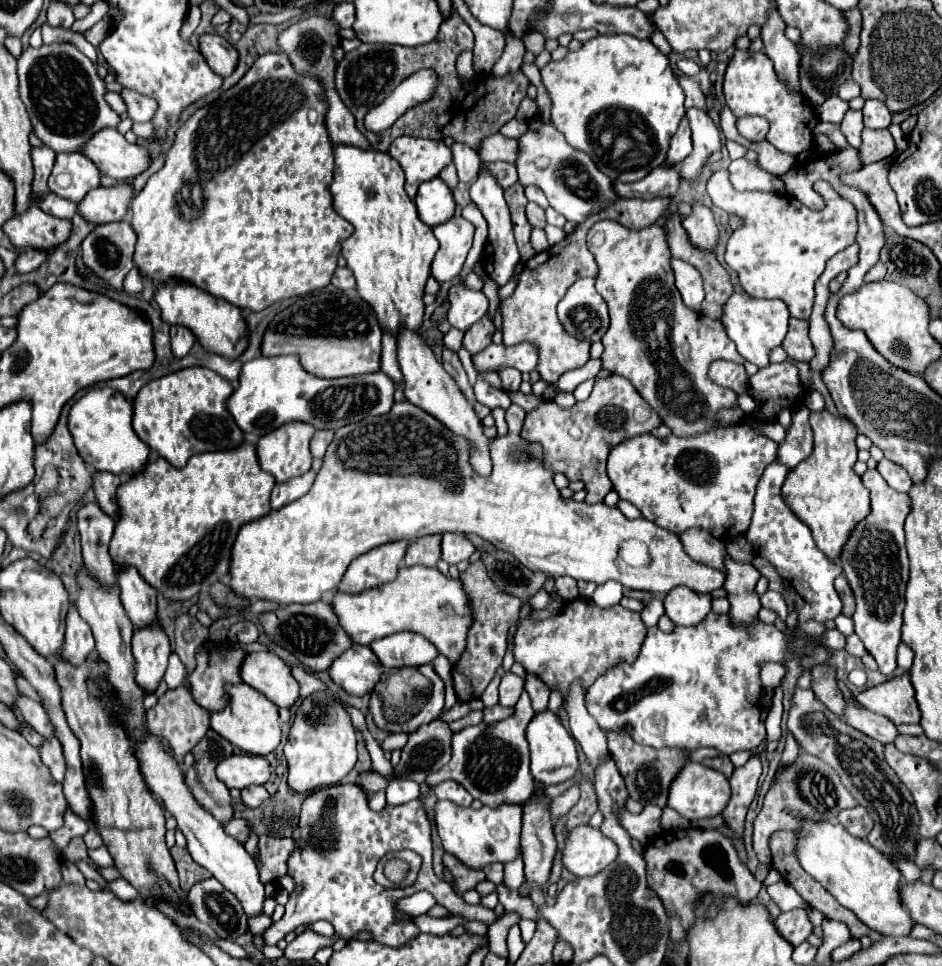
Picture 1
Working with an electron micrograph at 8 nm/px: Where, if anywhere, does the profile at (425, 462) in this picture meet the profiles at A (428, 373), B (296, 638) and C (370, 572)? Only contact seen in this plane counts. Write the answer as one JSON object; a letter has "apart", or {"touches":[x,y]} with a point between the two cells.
{"A":{"touches":[459,436]},"B":{"touches":[301,603]},"C":{"touches":[365,554]}}

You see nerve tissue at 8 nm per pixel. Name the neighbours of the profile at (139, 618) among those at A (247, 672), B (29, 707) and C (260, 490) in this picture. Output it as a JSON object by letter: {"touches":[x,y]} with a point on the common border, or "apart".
{"A":"apart","B":"apart","C":{"touches":[140,575]}}

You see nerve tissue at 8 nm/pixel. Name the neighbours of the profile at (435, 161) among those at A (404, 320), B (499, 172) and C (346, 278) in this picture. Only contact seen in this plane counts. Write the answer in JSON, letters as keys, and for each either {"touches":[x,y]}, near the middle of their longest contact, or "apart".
{"A":{"touches":[403,174]},"B":"apart","C":"apart"}

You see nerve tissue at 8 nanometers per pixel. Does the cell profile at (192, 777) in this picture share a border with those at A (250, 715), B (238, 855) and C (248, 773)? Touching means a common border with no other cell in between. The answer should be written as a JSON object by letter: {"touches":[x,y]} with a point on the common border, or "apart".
{"A":{"touches":[222,737]},"B":{"touches":[198,801]},"C":{"touches":[218,776]}}

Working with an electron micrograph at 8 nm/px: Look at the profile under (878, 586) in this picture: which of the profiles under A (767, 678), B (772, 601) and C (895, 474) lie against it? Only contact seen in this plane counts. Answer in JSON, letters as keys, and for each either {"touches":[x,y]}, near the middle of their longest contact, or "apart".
{"A":"apart","B":"apart","C":{"touches":[888,483]}}

